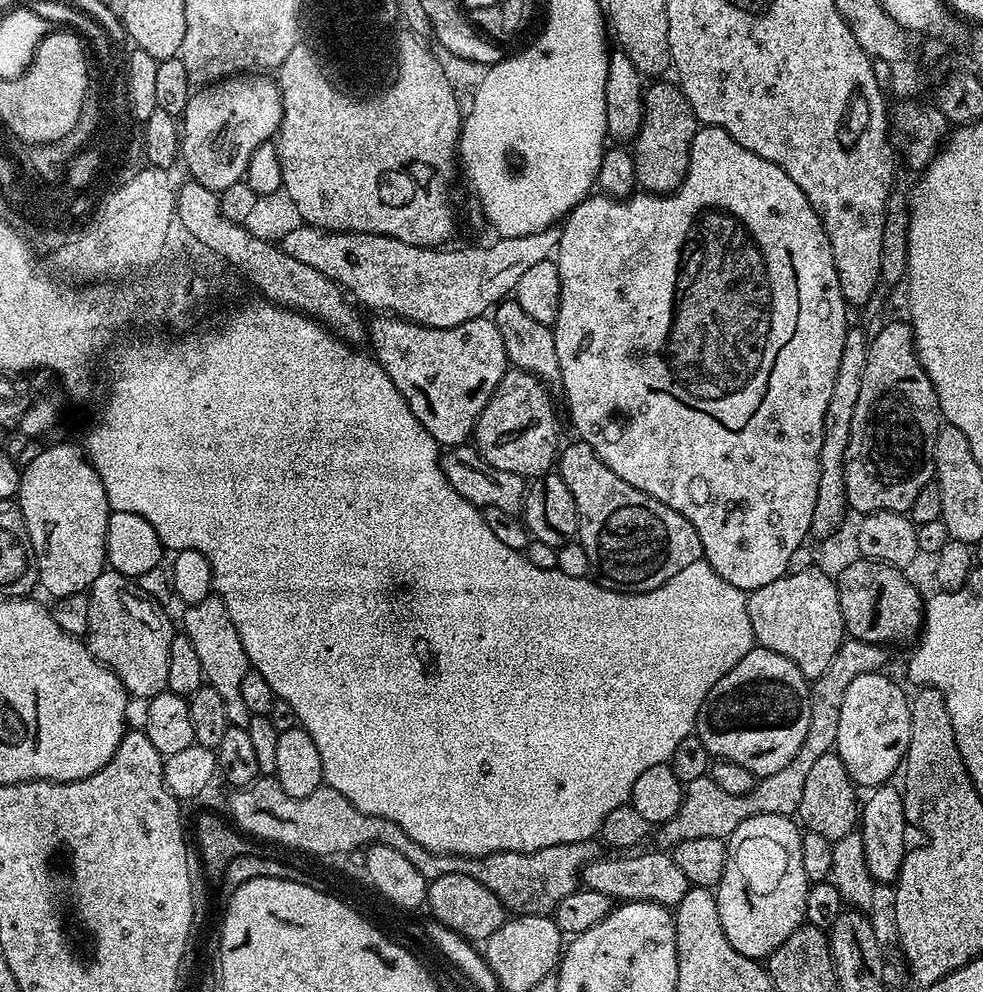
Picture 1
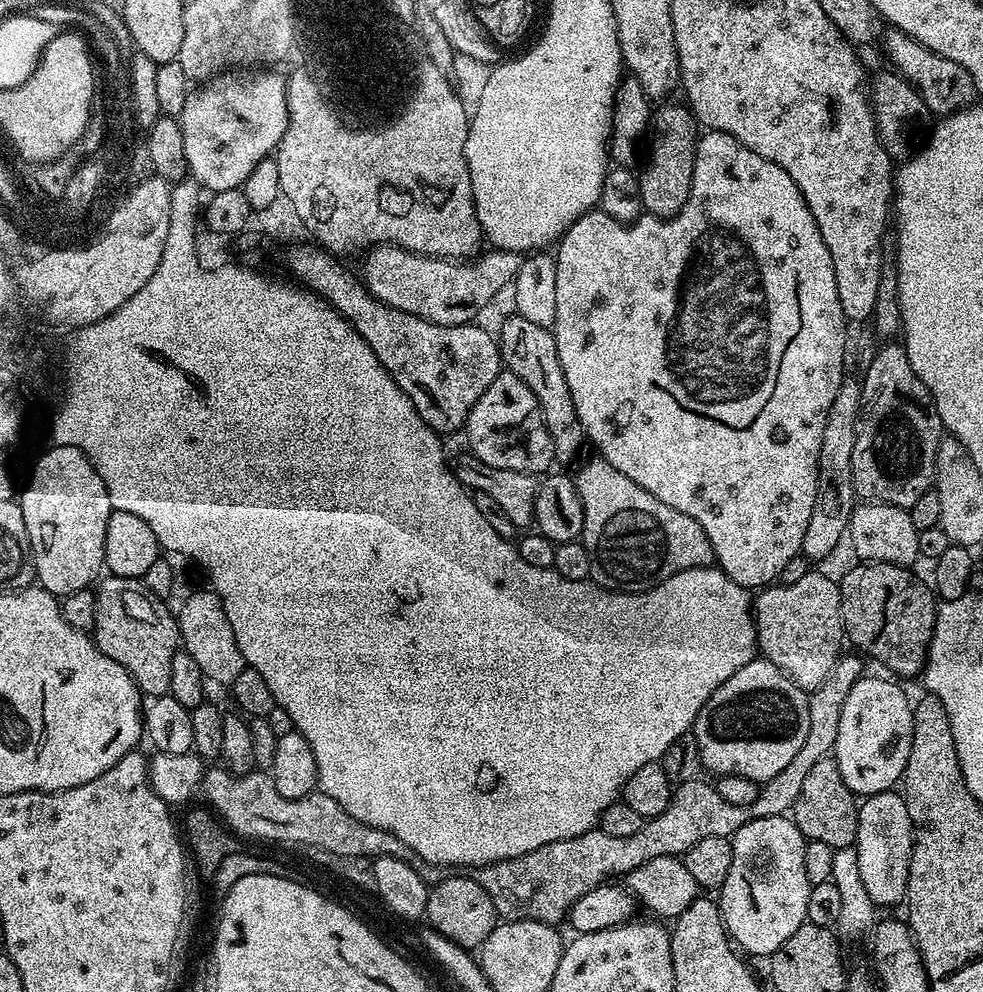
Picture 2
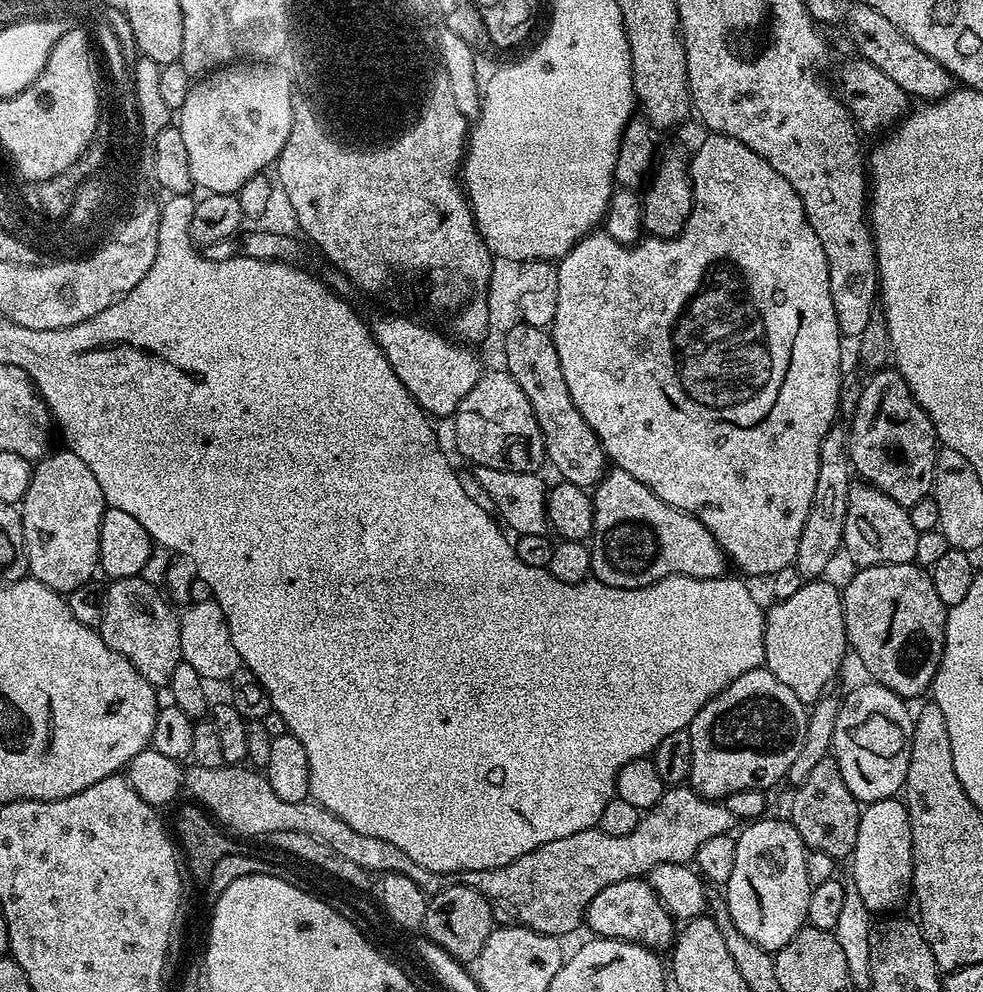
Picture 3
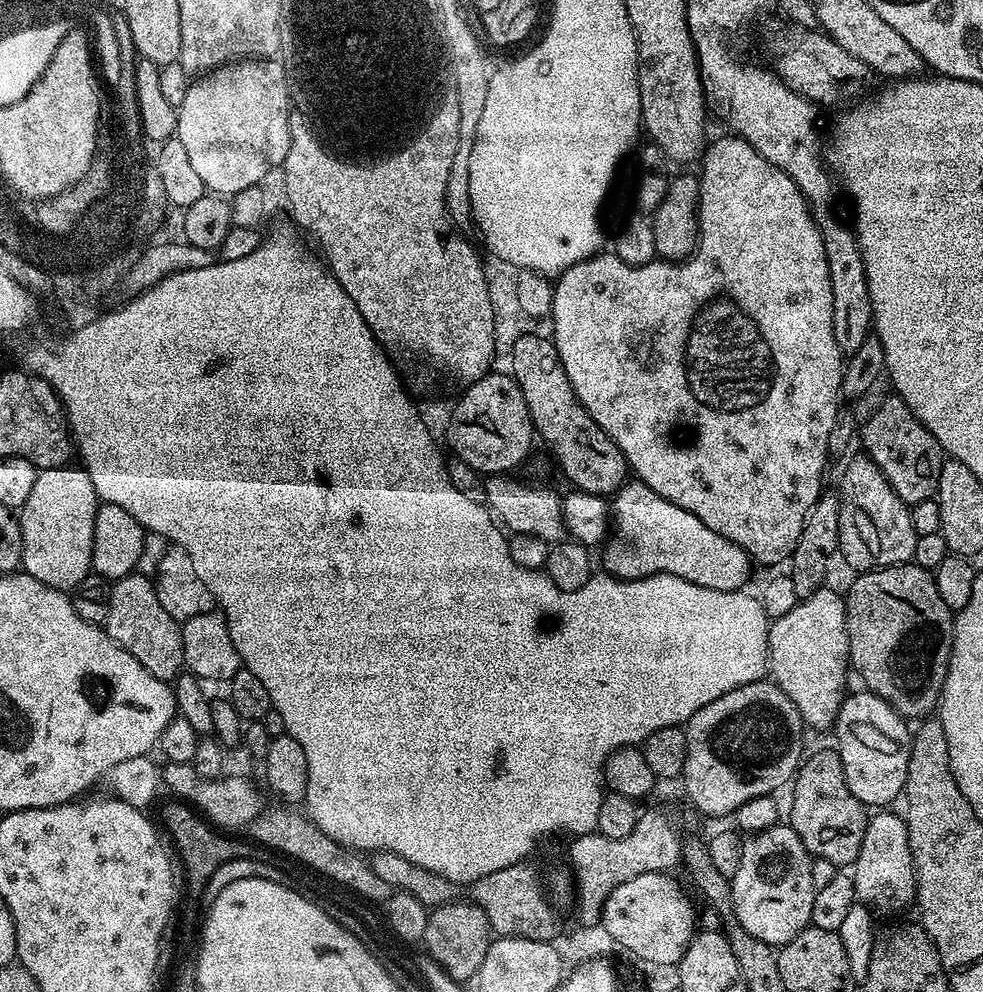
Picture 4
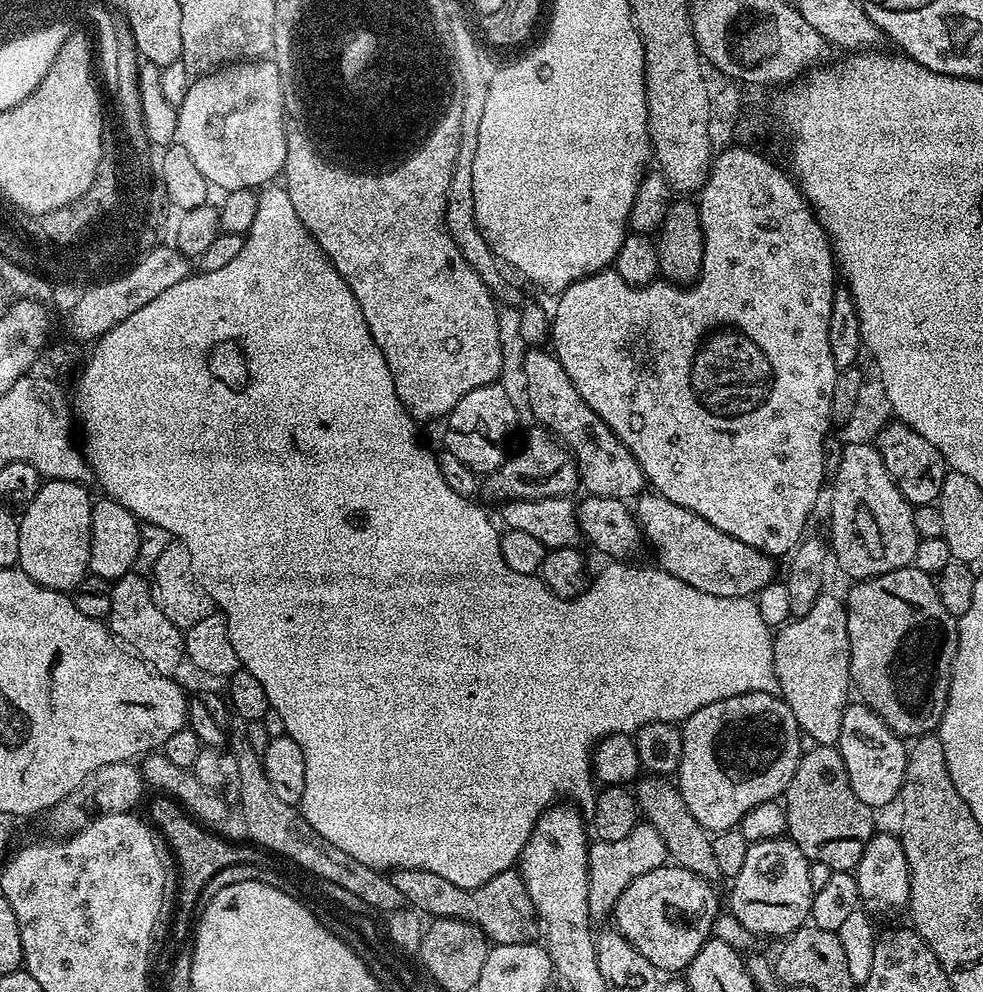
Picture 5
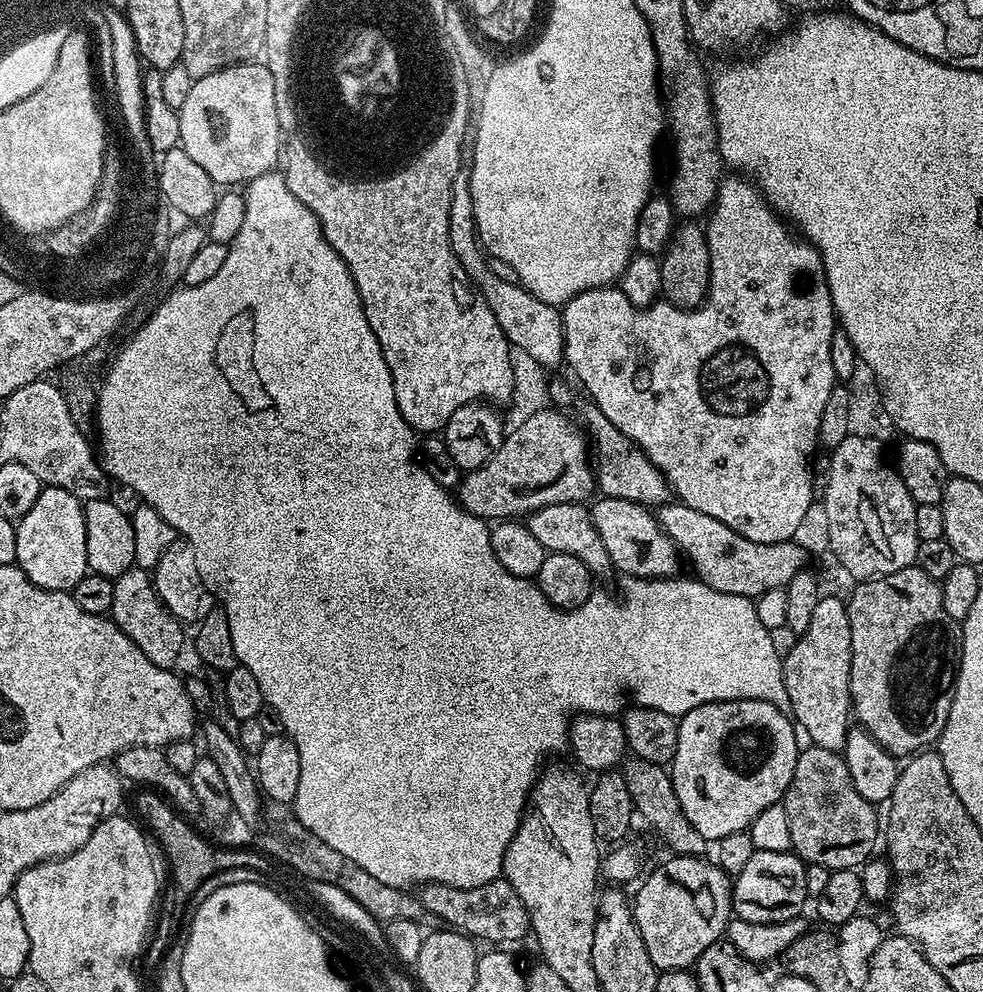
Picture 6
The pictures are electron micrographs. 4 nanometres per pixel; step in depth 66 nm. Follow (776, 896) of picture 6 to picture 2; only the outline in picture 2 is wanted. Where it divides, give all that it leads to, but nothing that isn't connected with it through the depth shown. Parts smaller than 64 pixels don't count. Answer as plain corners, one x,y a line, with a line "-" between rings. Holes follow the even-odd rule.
787,815
767,816
766,818
758,818
746,822
746,826
742,826
742,830
738,830
735,836
731,837
732,841
732,861
730,862
730,874
726,874
726,882
718,890
718,903
720,905
720,913
724,919
724,928
728,931
729,937
737,949
743,950
749,957
764,956
771,957
773,952
778,950
778,946
782,946
782,942
786,942
786,938
790,938
790,934
794,934
794,930
798,930
798,926
806,923
808,915
806,914
806,902
810,898
810,890
812,885
806,878
806,858
804,857
804,845
806,843
804,835
798,830
798,826
-
758,866
776,866
776,874
764,882
758,878
-
780,878
798,878
798,886
794,886
796,880
792,880
792,888
794,888
794,920
784,920
784,922
774,922
774,920
766,920
766,912
770,912
770,904
776,900
774,898
774,890
780,888

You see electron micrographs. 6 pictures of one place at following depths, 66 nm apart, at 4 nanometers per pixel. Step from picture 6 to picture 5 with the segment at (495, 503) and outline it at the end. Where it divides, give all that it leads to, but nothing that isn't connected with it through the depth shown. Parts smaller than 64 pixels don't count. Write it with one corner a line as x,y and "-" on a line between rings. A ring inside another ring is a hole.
536,426
533,432
524,440
524,445
516,453
505,455
504,461
494,471
487,473
482,480
482,488
488,491
499,502
509,500
541,500
542,498
554,498
555,496
573,495
572,491
580,484
580,475
576,469
576,463
572,455
565,450
563,444
552,435
551,432

